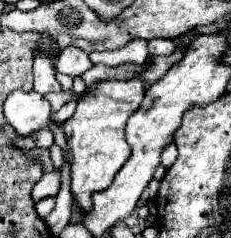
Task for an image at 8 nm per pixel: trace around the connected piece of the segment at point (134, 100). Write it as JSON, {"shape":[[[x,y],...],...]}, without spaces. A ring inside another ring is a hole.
{"shape":[[[140,78],[118,82],[118,80],[98,80],[88,86],[88,90],[78,100],[78,108],[72,118],[62,124],[68,142],[68,162],[72,168],[72,194],[84,212],[92,208],[90,194],[104,190],[112,184],[116,172],[130,158],[130,148],[124,140],[124,128],[128,116],[142,104],[146,86]]]}

